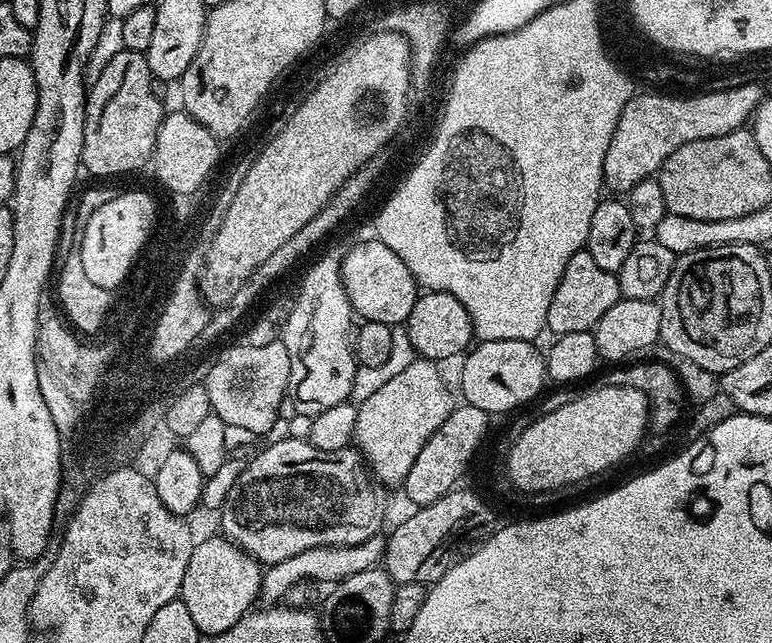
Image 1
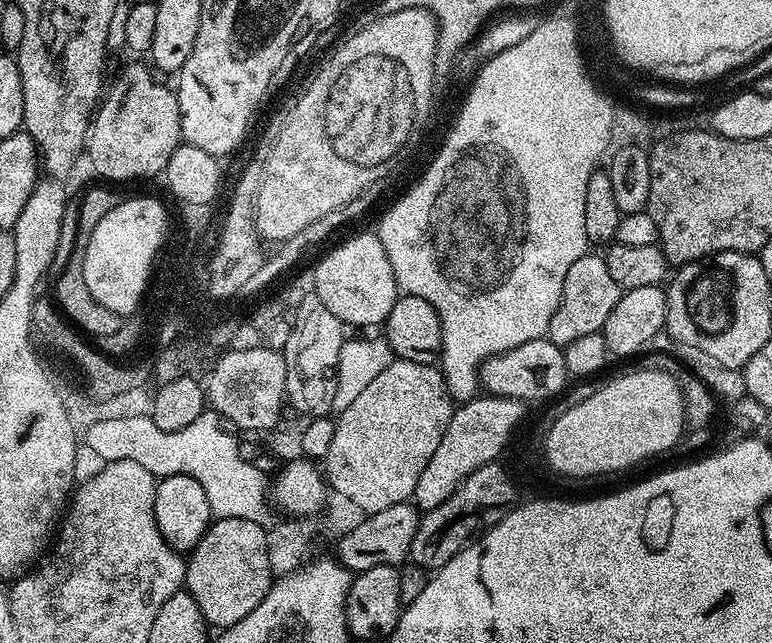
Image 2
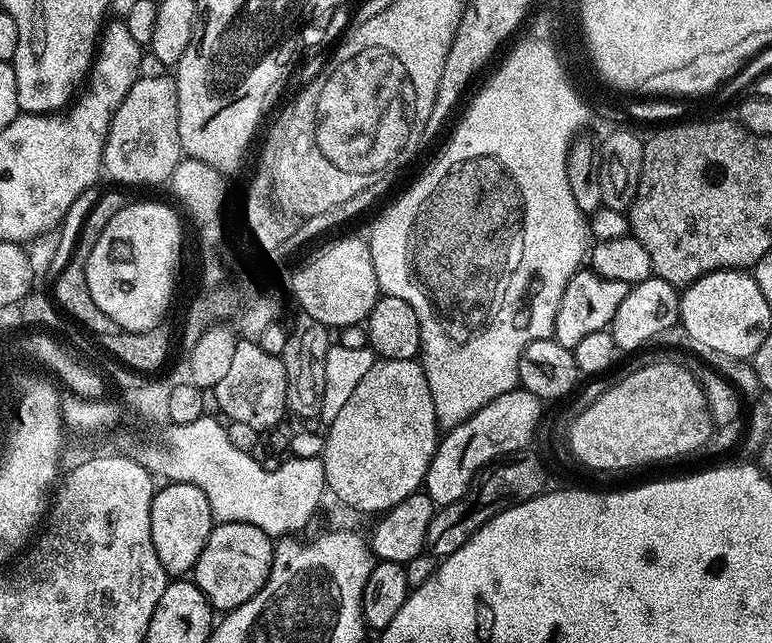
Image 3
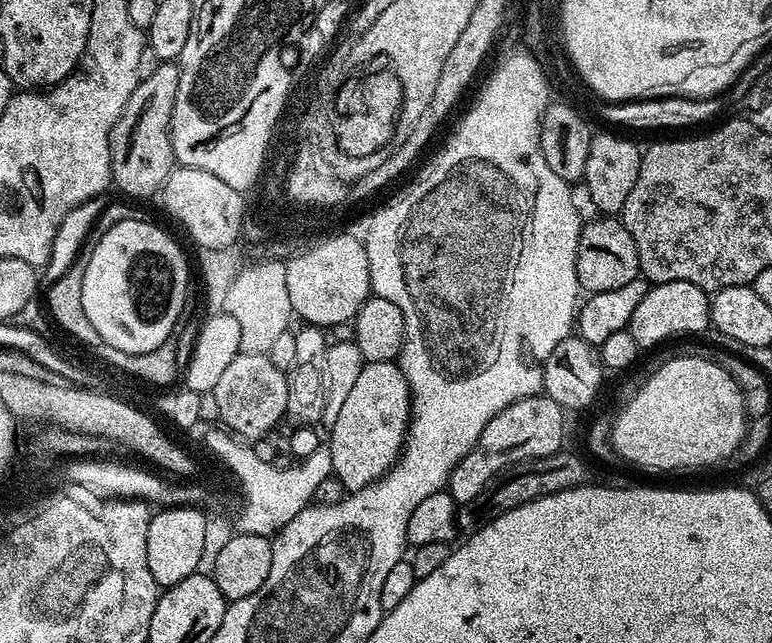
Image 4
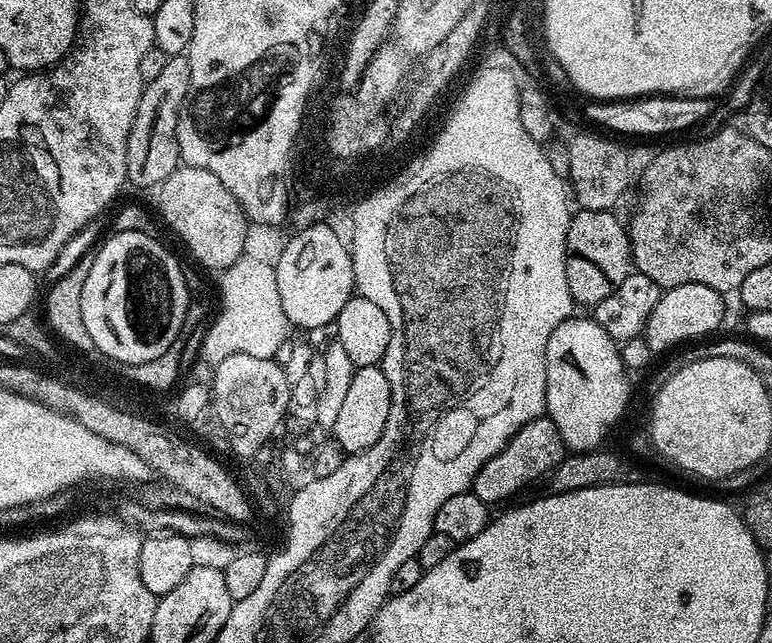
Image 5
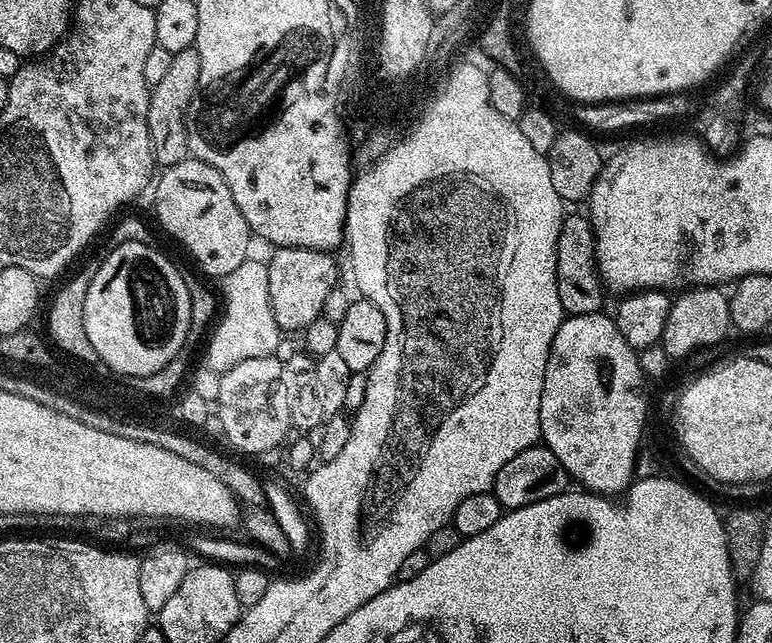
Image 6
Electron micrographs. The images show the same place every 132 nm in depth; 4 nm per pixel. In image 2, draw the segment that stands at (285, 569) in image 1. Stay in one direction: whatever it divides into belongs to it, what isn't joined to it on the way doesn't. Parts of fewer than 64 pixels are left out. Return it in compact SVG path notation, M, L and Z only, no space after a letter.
M412 502L390 506L386 510L367 515L360 526L355 527L352 532L341 535L335 541L337 544L334 556L339 567L355 574L370 570L370 566L403 565L409 559L408 551L414 542L420 517L421 513Z

